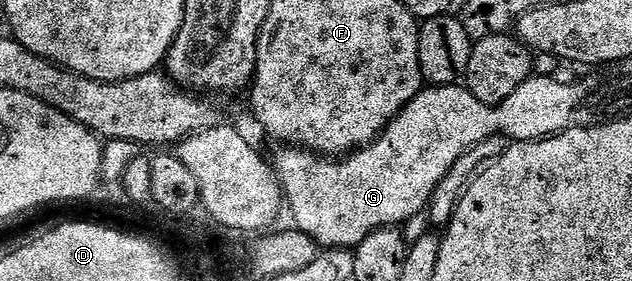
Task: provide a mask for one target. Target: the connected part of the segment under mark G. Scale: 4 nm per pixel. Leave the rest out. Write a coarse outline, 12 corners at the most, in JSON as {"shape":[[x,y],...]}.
{"shape":[[588,89],[500,104],[418,92],[346,158],[283,146],[286,207],[324,249],[403,226],[477,142],[554,132]]}

